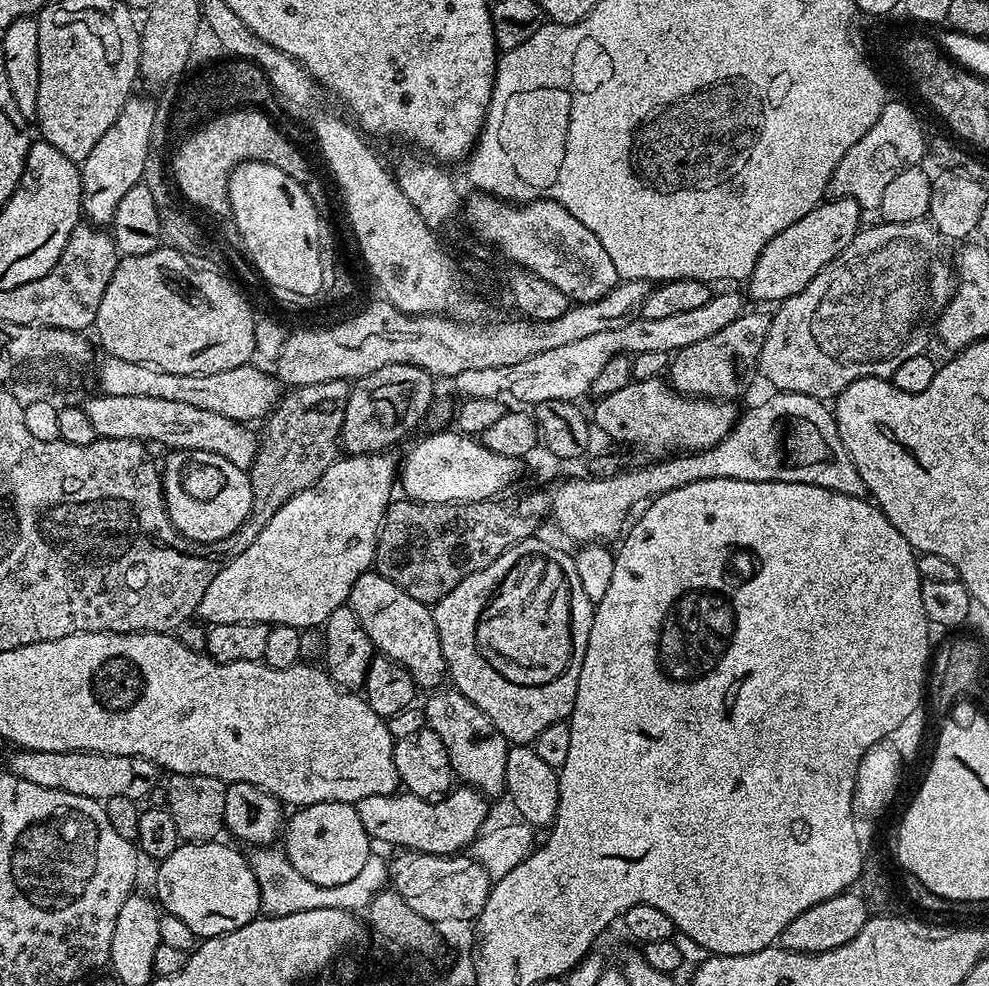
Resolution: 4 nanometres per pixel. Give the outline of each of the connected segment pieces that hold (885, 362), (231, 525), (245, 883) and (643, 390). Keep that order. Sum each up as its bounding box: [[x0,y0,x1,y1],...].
[[759,219,938,398],[160,450,252,546],[155,842,261,938],[595,378,738,458]]

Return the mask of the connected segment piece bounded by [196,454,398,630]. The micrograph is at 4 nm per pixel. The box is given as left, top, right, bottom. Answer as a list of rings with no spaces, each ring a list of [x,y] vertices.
[[[392,454],[345,455],[343,458],[337,458],[328,467],[326,474],[322,474],[322,478],[318,478],[316,484],[294,494],[294,498],[290,498],[290,502],[286,502],[286,506],[282,506],[282,510],[278,510],[278,514],[274,514],[274,518],[270,518],[270,522],[266,522],[262,534],[258,534],[258,538],[254,538],[254,546],[242,550],[242,554],[231,557],[227,564],[221,566],[214,582],[210,582],[210,586],[206,586],[206,594],[202,594],[202,602],[196,608],[196,616],[199,619],[204,619],[205,625],[208,626],[214,624],[267,624],[269,626],[289,624],[301,630],[316,630],[327,624],[330,614],[334,614],[334,610],[347,605],[348,595],[354,582],[358,582],[360,575],[373,567],[376,559],[376,540],[380,536],[380,528],[383,526],[388,506],[394,500],[392,484],[394,488],[398,480],[398,460],[388,455]]]

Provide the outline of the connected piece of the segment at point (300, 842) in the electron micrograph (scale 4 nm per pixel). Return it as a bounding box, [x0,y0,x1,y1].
[282,800,370,887]

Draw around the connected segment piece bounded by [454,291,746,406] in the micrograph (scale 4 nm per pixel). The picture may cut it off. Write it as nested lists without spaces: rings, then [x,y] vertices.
[[[717,291],[710,302],[706,302],[706,306],[686,310],[683,314],[670,314],[670,318],[629,318],[610,330],[589,334],[578,342],[569,342],[567,346],[557,346],[554,350],[542,350],[542,354],[534,354],[534,358],[526,358],[526,362],[514,362],[512,366],[494,366],[486,370],[466,370],[454,378],[457,397],[465,400],[507,398],[509,401],[517,400],[520,406],[551,400],[579,401],[579,396],[587,397],[591,393],[594,378],[602,374],[610,358],[638,352],[675,354],[686,346],[694,346],[694,342],[702,342],[702,338],[710,338],[710,334],[718,334],[718,330],[730,326],[730,322],[734,322],[734,318],[745,311],[745,297],[741,296],[736,292]]]

